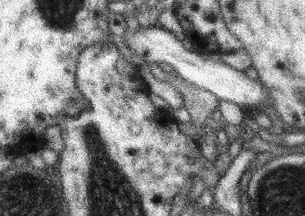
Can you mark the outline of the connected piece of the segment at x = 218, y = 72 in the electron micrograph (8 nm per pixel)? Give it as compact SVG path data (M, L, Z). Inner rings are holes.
M141 24L139 29L134 32L125 29L122 40L134 60L136 60L135 57L138 57L148 64L166 63L172 67L179 77L182 77L184 82L212 93L218 100L230 101L245 108L251 105L259 105L263 101L268 102L259 80L247 78L243 71L233 69L225 62L208 59L206 54L190 47L186 41L177 39L173 33L158 25L147 27L145 24Z

